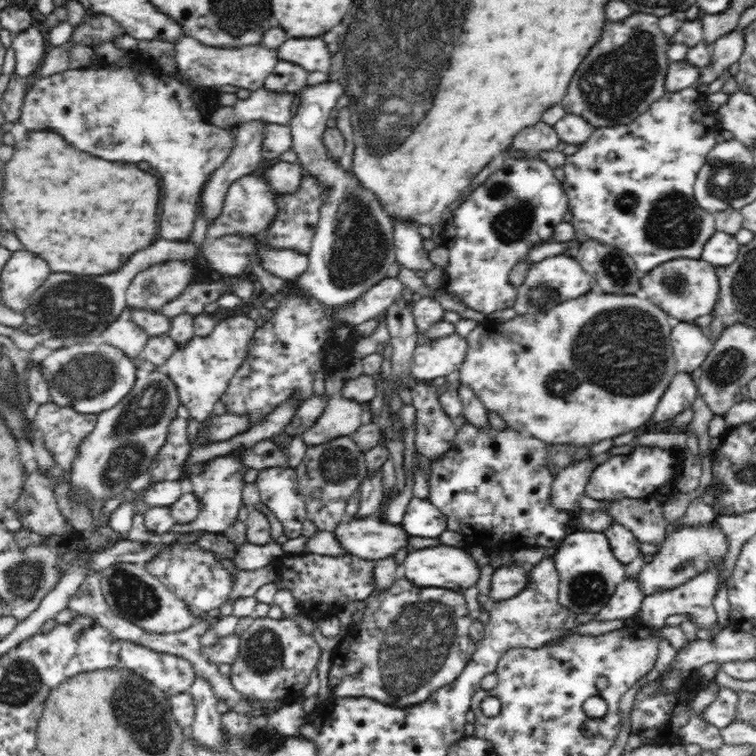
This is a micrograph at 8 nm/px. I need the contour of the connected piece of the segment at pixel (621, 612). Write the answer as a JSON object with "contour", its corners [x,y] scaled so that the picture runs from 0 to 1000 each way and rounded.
{"contour":[[[841,765],[825,766],[807,788],[804,799],[786,812],[786,820],[820,820],[840,816],[849,802],[852,782]]]}

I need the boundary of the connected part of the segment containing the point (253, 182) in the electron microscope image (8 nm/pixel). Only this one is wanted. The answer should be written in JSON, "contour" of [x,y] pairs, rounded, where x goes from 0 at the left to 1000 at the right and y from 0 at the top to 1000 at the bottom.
{"contour":[[[341,229],[337,231],[323,231],[320,235],[312,237],[312,241],[307,241],[307,246],[302,246],[294,280],[286,291],[278,294],[279,298],[274,302],[274,317],[287,316],[299,312],[299,310],[315,311],[316,308],[321,308],[324,312],[333,312],[333,316],[336,316],[341,307],[343,310],[349,307],[354,296],[360,294],[362,284],[365,284],[365,267],[360,266],[360,247],[352,239],[352,234]]]}

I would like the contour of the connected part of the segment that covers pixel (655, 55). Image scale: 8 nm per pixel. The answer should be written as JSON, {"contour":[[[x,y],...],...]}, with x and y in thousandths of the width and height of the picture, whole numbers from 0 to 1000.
{"contour":[[[854,15],[841,16],[825,29],[804,29],[799,34],[799,45],[794,56],[780,66],[780,71],[772,77],[767,93],[757,103],[751,114],[751,124],[743,132],[743,140],[749,149],[763,151],[774,156],[787,171],[796,167],[815,167],[815,164],[833,163],[841,159],[849,148],[870,130],[876,130],[880,118],[880,103],[885,89],[882,78],[884,62],[889,53],[873,41],[872,25],[865,19]]]}

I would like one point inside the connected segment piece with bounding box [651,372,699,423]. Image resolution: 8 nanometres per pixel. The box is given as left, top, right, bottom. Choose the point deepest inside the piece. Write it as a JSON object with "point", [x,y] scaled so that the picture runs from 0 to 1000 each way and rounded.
{"point":[902,519]}

